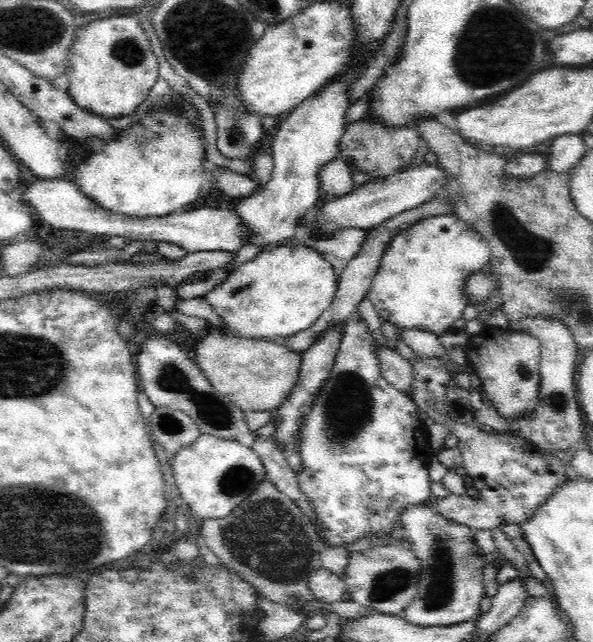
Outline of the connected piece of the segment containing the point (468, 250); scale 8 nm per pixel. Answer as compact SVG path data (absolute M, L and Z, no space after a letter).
M458 215L428 216L391 238L366 298L371 300L381 320L387 320L400 328L430 331L439 337L451 326L462 324L462 312L466 305L470 305L467 304L469 298L463 288L465 280L472 273L486 270L490 261L491 247L487 240Z

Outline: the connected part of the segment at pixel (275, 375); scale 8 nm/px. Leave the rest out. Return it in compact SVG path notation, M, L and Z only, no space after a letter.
M207 332L200 342L192 348L192 356L202 374L221 396L228 396L231 401L244 411L273 411L285 401L299 377L302 352L294 352L283 343L277 344L268 339L238 337L226 332Z

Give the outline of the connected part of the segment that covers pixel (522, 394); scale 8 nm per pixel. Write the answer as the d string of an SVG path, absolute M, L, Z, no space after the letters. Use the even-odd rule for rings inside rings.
M485 329L480 335L470 337L467 347L469 368L481 378L483 388L498 414L508 420L518 420L522 416L530 416L536 408L540 408L540 341L531 334L522 331Z

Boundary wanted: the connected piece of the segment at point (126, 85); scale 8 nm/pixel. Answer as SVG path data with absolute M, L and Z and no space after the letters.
M140 15L118 16L94 20L87 26L78 28L75 32L76 41L69 50L65 62L66 75L69 78L69 86L66 89L72 100L82 106L88 113L98 115L105 119L118 119L131 115L148 96L159 76L158 61L154 58L151 43L140 27Z

